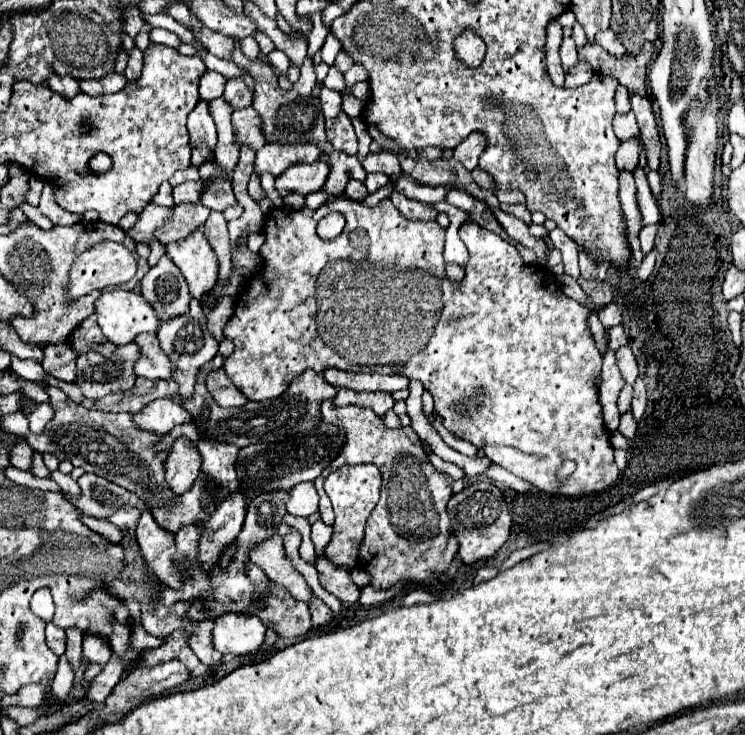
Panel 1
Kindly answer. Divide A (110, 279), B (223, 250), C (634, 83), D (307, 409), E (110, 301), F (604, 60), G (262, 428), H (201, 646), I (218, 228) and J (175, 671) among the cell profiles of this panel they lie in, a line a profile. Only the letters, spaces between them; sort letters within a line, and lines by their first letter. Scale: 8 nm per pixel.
A
B I
C F
D G
E
H
J

